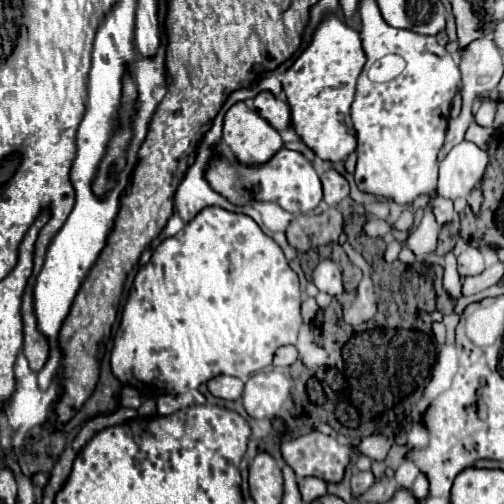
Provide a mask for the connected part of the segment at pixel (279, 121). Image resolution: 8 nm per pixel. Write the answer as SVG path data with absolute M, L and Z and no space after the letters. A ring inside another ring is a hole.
M260 91L254 99L248 99L248 105L278 131L290 129L290 109L284 99L272 95L270 91Z

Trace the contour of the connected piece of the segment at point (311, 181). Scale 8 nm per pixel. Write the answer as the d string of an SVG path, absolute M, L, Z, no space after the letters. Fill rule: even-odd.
M282 147L264 165L244 165L238 163L234 157L224 155L212 157L208 161L204 179L212 185L212 189L216 189L216 193L220 193L224 199L238 207L250 205L250 201L272 201L288 213L304 213L316 209L322 201L322 185L318 173L302 153L290 151L286 147Z

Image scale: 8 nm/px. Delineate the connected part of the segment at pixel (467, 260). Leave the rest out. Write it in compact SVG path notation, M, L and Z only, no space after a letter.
M468 247L466 251L462 251L458 255L458 273L460 273L460 277L478 275L482 271L484 271L484 257L482 257L480 249Z

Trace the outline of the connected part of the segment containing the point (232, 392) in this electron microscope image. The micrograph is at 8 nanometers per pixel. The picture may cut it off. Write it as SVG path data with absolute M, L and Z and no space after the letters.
M218 375L218 377L210 379L206 385L212 395L228 399L228 401L240 399L242 391L244 391L244 381L238 377L230 377L230 375Z

